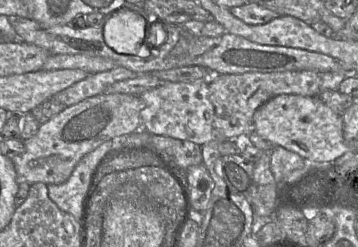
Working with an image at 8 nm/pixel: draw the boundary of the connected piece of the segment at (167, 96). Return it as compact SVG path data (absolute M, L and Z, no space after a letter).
M208 81L193 83L163 82L140 95L142 127L149 133L191 141L200 146L215 139L213 126L215 111L209 100Z

